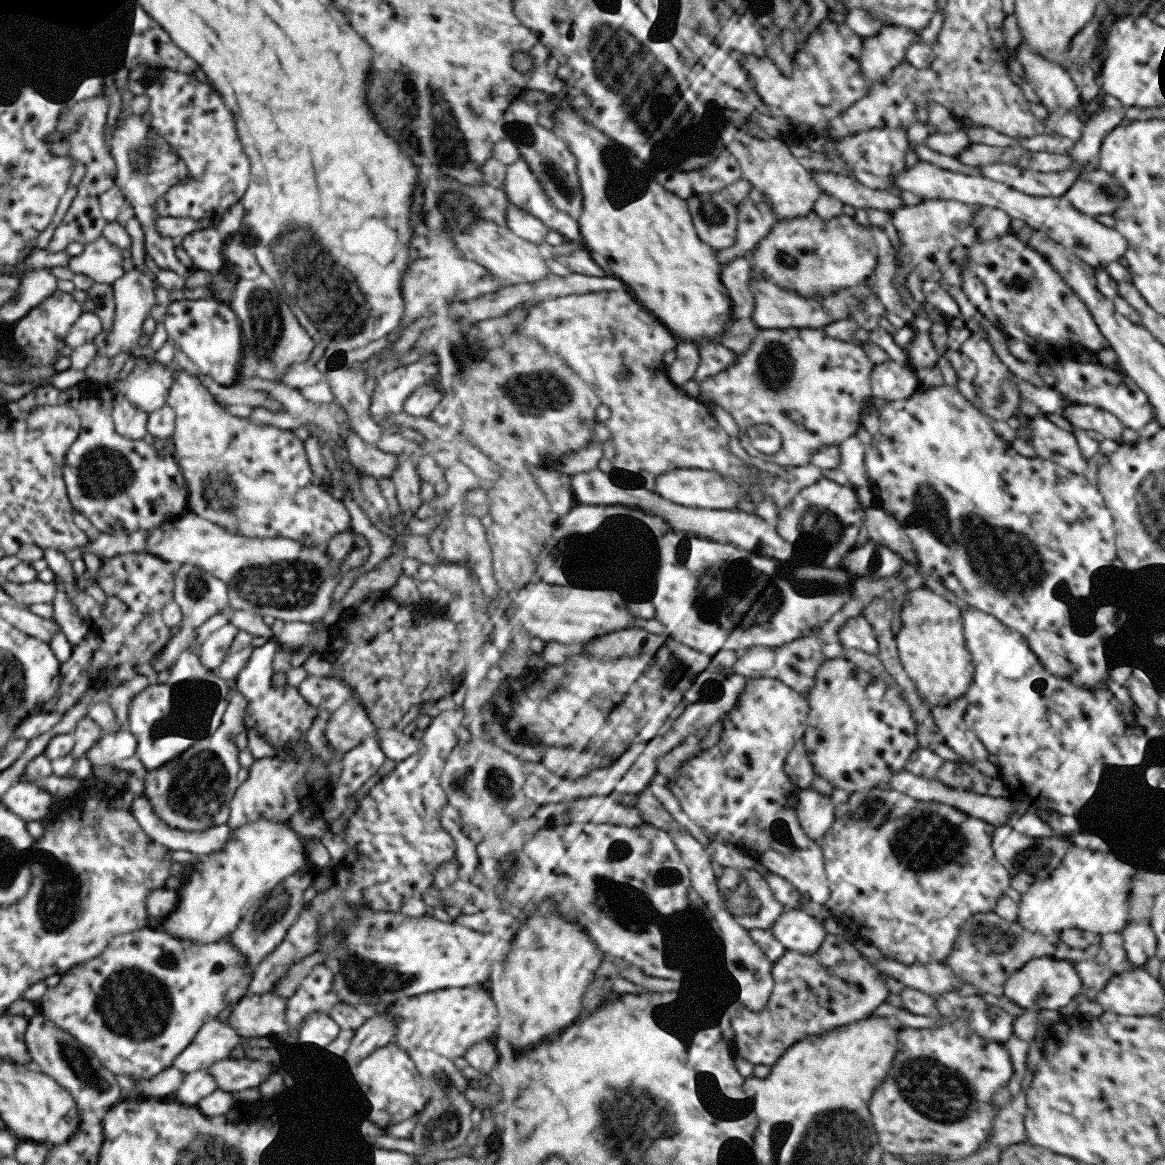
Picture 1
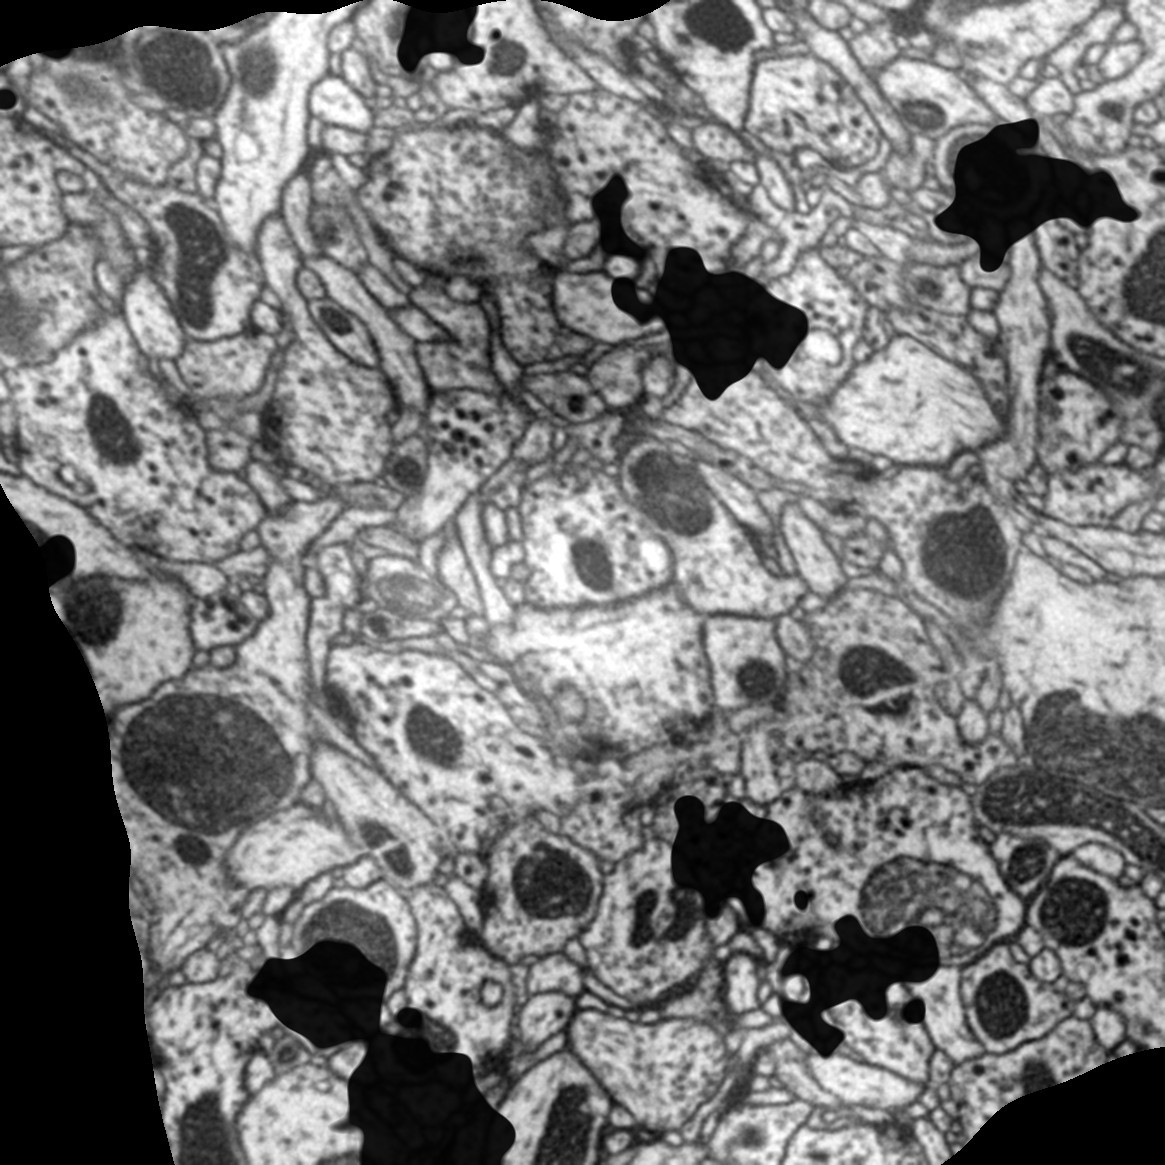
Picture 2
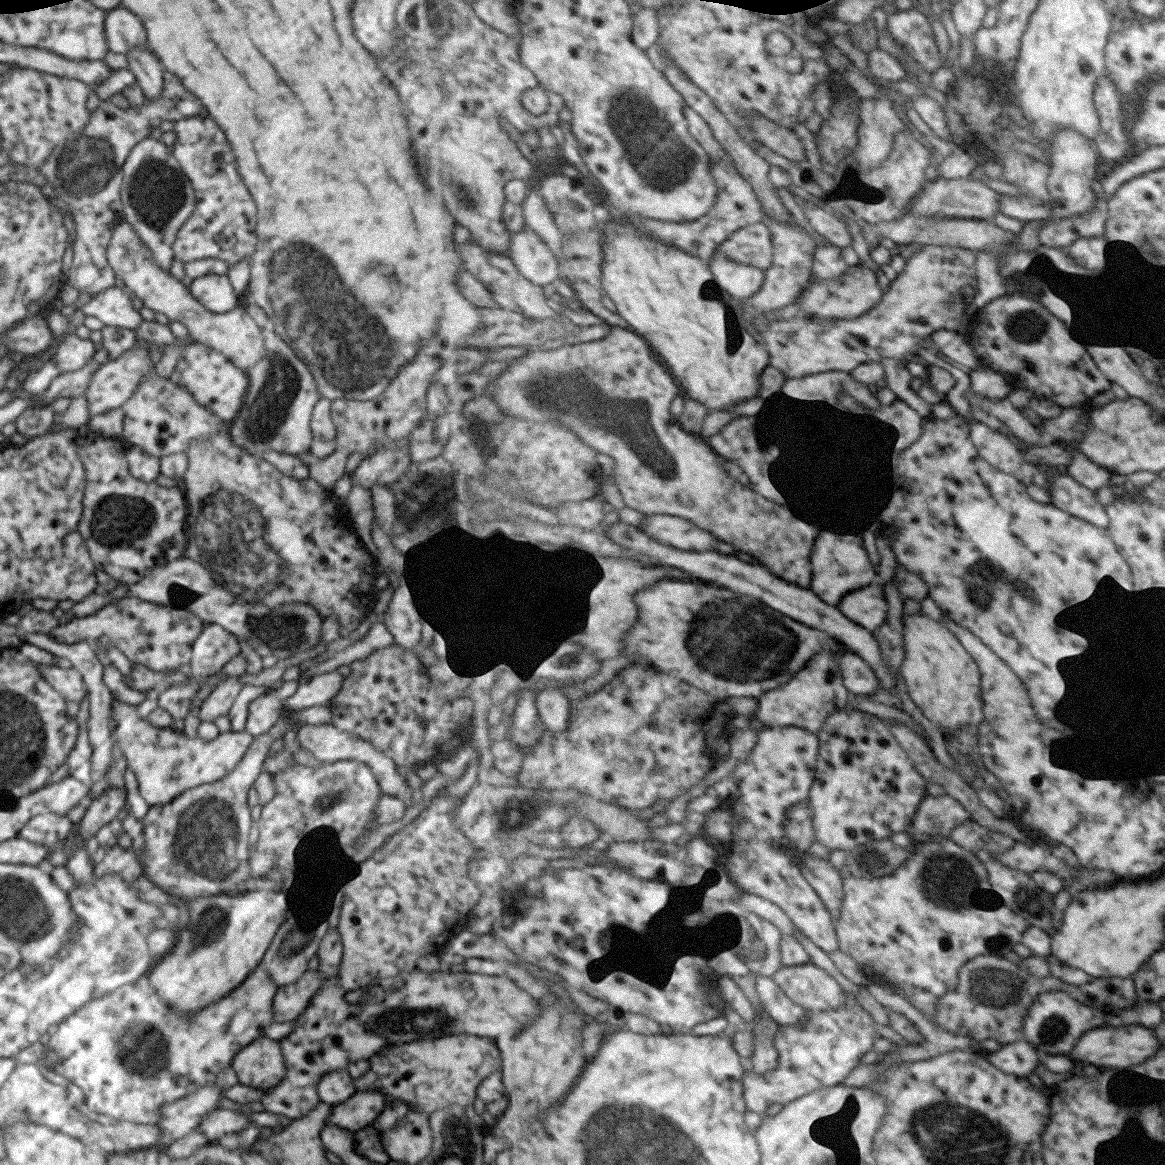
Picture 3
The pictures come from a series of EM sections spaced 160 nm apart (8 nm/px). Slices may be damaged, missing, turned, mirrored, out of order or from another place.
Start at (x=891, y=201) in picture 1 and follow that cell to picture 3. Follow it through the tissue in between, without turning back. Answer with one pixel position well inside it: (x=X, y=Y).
(x=834, y=229)

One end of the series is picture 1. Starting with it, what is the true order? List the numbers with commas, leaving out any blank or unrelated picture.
1, 3, 2

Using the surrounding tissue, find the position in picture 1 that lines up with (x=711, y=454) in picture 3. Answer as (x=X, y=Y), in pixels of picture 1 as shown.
(x=702, y=407)

